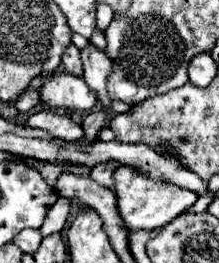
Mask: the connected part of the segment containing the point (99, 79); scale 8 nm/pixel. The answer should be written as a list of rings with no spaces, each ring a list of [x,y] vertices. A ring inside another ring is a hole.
[[[93,43],[83,47],[79,53],[81,53],[81,61],[83,61],[83,69],[85,69],[83,77],[85,77],[87,85],[97,91],[101,107],[105,111],[109,111],[111,109],[111,99],[107,95],[105,85],[107,85],[107,77],[111,73],[111,67],[113,67],[111,59],[107,57],[105,51],[97,49]]]

